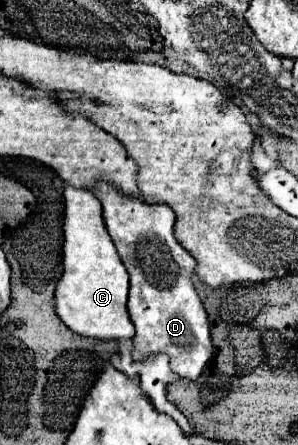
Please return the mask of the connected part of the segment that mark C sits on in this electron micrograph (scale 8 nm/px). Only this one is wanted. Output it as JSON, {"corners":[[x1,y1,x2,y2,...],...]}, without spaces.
{"corners":[[66,185,66,213,64,213,64,273,56,285,56,313,58,317,78,335,94,337,94,339,132,339,134,323,128,315,128,271,122,265,116,247,106,231,106,223,102,217,102,203,96,199,92,191,76,189]]}

